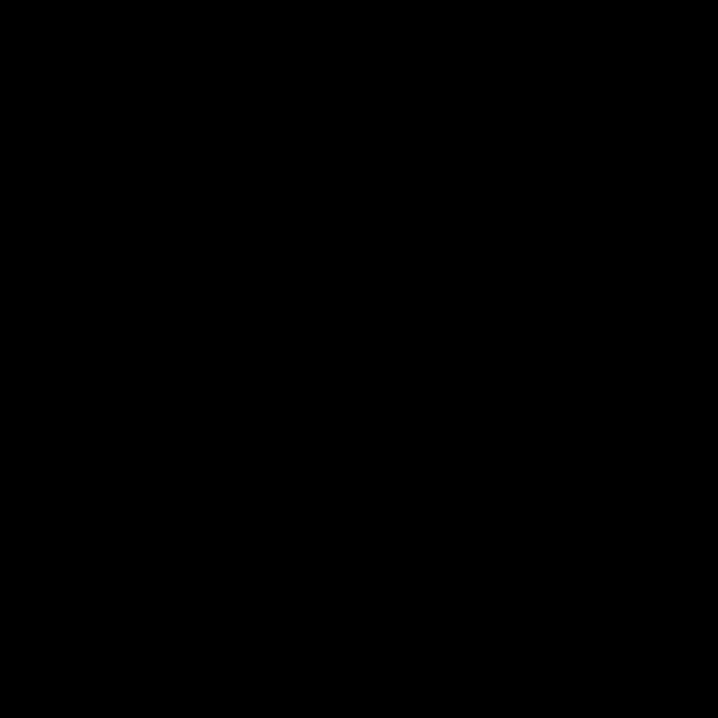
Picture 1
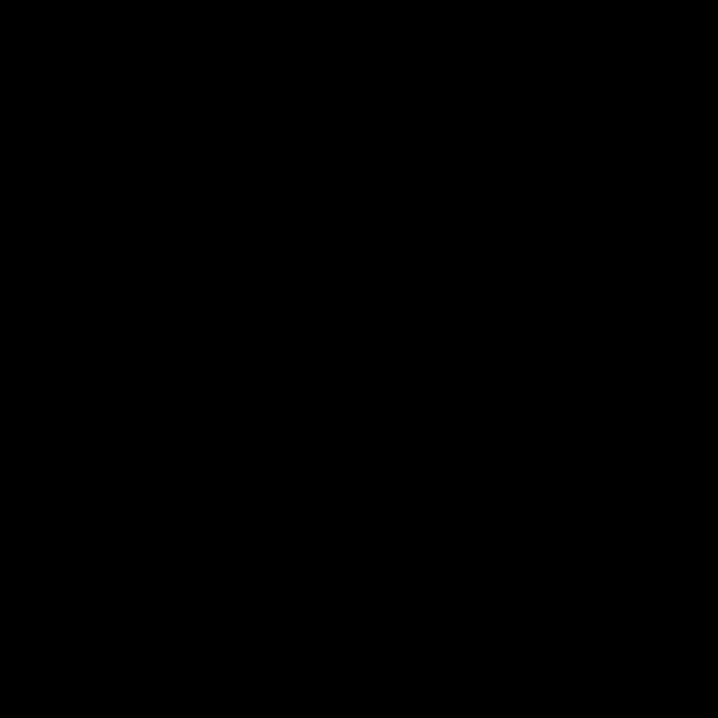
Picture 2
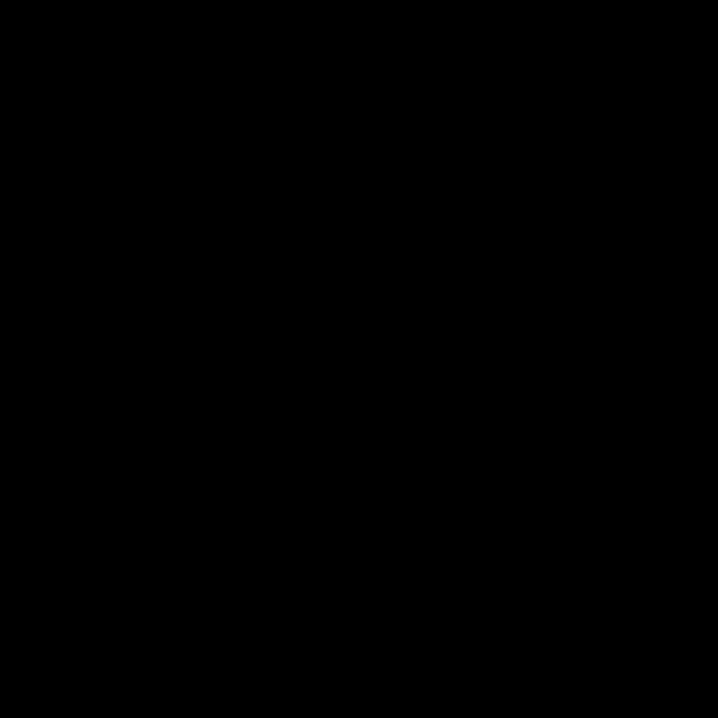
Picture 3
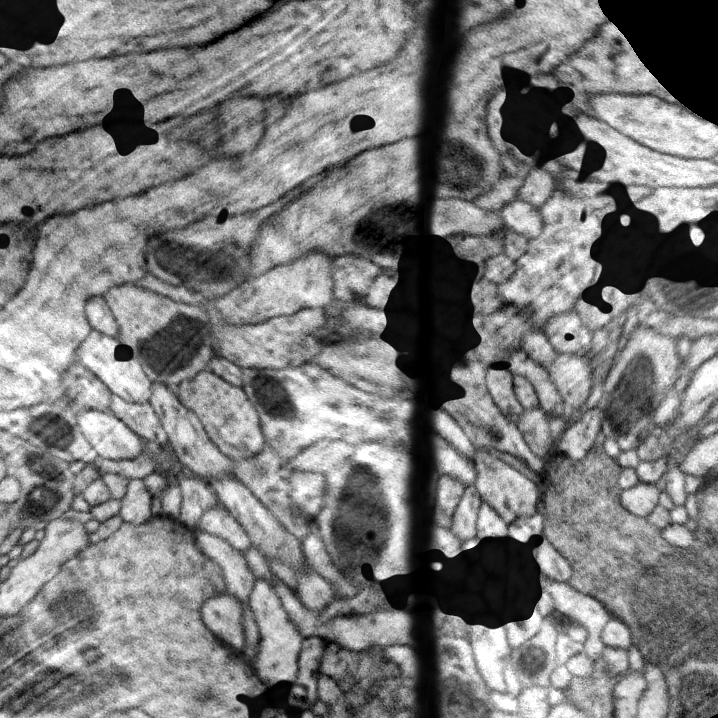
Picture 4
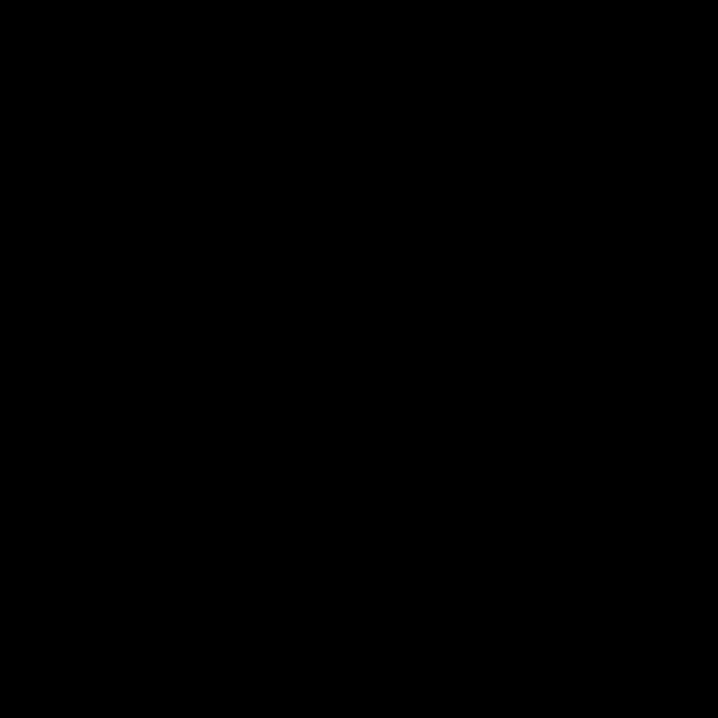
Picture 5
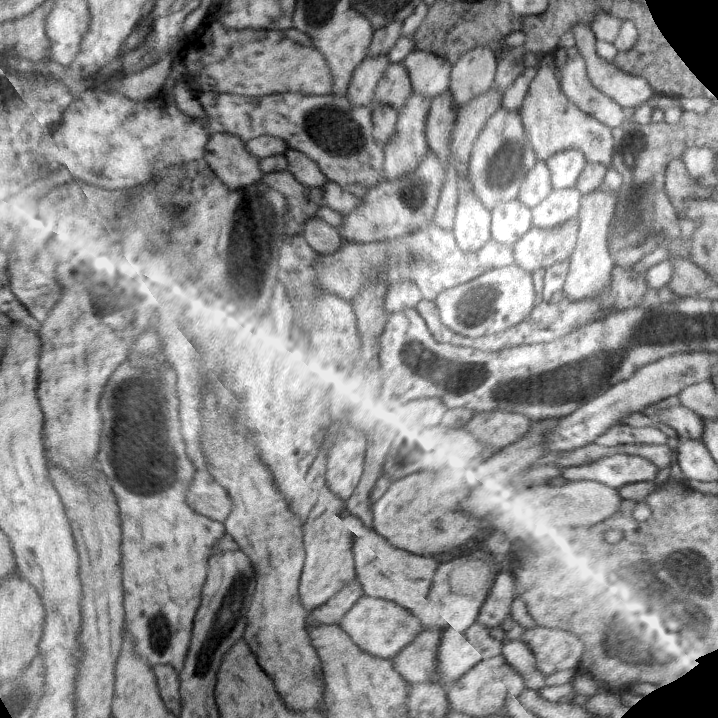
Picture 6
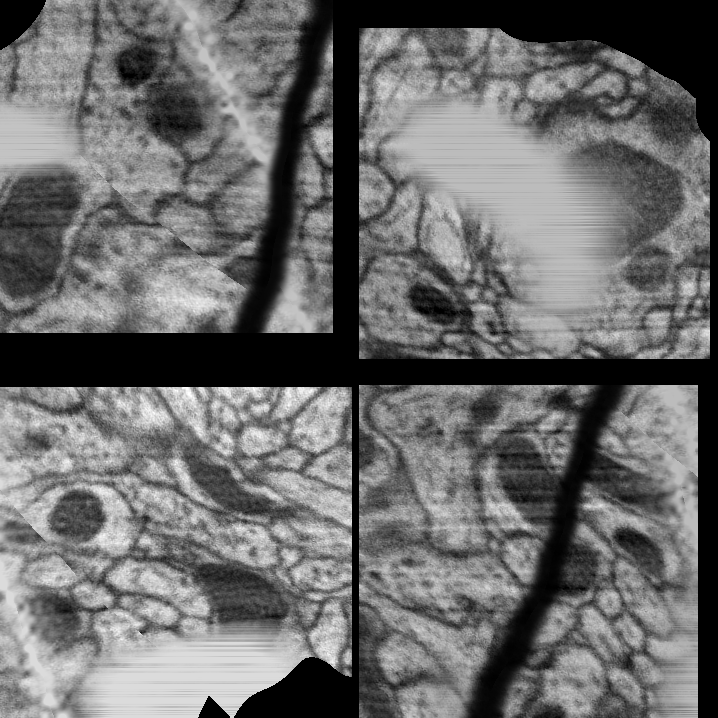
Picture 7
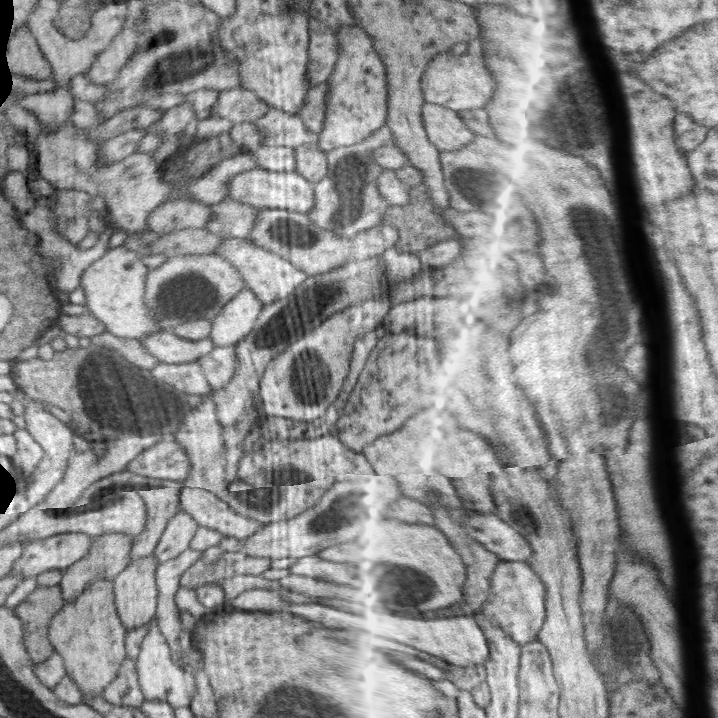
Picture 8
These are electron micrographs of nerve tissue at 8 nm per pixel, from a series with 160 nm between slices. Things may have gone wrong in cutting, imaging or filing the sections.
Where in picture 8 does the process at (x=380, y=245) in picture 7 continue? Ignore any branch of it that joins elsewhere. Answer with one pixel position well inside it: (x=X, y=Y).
(x=500, y=667)

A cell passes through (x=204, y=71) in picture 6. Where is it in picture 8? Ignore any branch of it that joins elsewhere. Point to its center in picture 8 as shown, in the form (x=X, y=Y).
(x=355, y=94)

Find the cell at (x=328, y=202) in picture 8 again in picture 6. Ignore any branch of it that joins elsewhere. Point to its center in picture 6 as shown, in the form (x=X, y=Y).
(x=334, y=133)

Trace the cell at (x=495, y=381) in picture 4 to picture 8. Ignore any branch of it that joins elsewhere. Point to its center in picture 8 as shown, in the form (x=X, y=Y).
(x=266, y=190)

